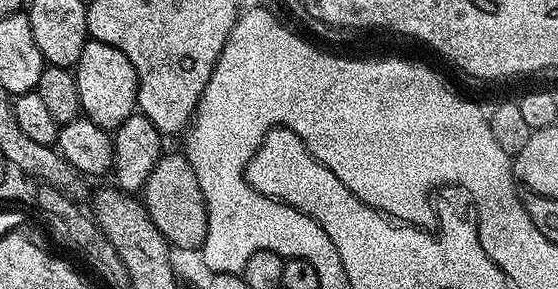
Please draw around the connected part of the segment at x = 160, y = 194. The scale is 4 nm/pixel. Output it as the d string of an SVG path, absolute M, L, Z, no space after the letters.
M165 153L154 165L150 177L142 188L142 202L150 213L150 219L166 237L173 248L181 247L184 251L203 248L208 228L208 210L202 193L202 185L198 185L198 177L194 177L194 169L190 165L187 154L171 155Z

